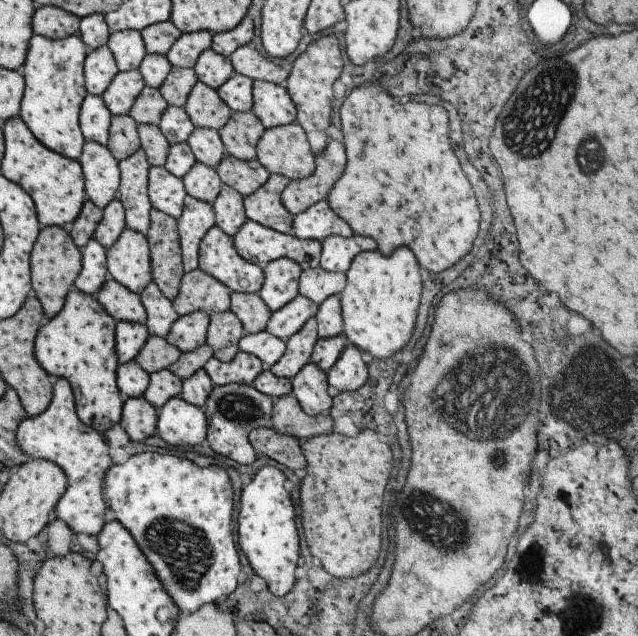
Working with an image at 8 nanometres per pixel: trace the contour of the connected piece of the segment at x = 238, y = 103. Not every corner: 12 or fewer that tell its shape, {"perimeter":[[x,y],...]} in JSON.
{"perimeter":[[234,71],[216,90],[233,112],[254,104],[253,82]]}

